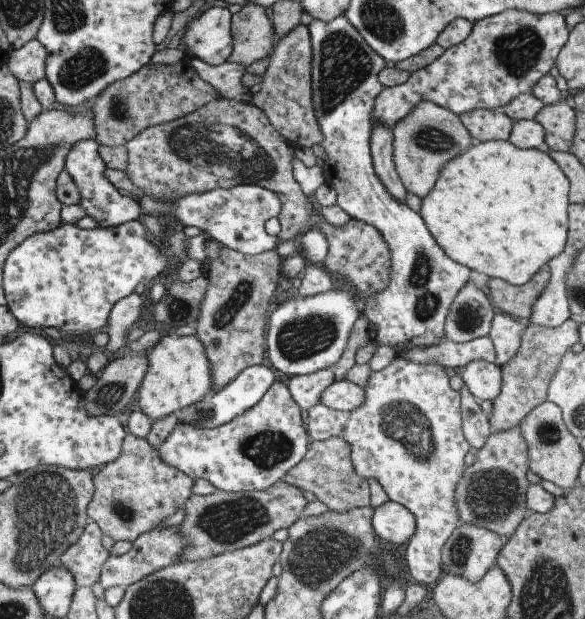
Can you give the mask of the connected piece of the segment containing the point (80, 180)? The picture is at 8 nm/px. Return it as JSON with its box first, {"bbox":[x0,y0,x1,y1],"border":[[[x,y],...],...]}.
{"bbox":[65,140,141,227],"border":[[[96,140],[80,141],[71,146],[65,158],[65,169],[76,185],[80,208],[86,217],[92,217],[95,220],[96,227],[115,227],[125,222],[140,220],[141,206],[135,196],[116,189],[104,177],[105,164],[98,154],[98,147]]]}

